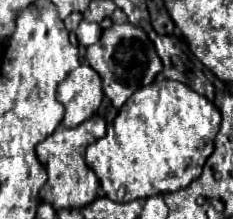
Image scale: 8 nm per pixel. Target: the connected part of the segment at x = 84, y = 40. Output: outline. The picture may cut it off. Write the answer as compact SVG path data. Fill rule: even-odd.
M82 19L76 29L76 37L78 37L80 45L84 45L84 47L94 45L100 39L100 35L102 35L102 27L98 23L90 23L86 19Z

